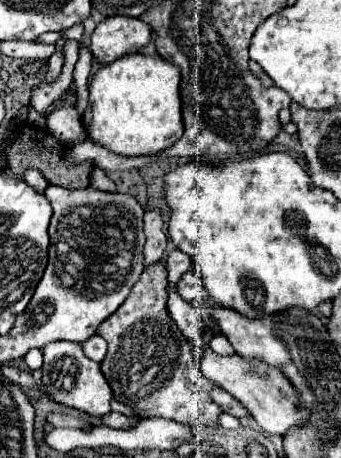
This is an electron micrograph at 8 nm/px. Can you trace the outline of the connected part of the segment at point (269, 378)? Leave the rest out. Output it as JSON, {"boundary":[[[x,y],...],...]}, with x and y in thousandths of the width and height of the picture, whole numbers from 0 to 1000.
{"boundary":[[[598,712],[598,725],[587,734],[587,751],[592,751],[587,799],[598,821],[651,852],[663,852],[669,860],[680,860],[686,869],[698,869],[698,878],[733,900],[733,908],[757,921],[757,930],[774,943],[833,952],[839,939],[862,930],[862,921],[886,921],[886,913],[897,913],[897,895],[874,895],[862,847],[850,843],[833,817],[815,817],[815,808],[804,808],[798,799],[774,799],[768,790],[716,786],[698,773],[645,777],[616,760],[616,742],[622,742],[622,716]]]}

